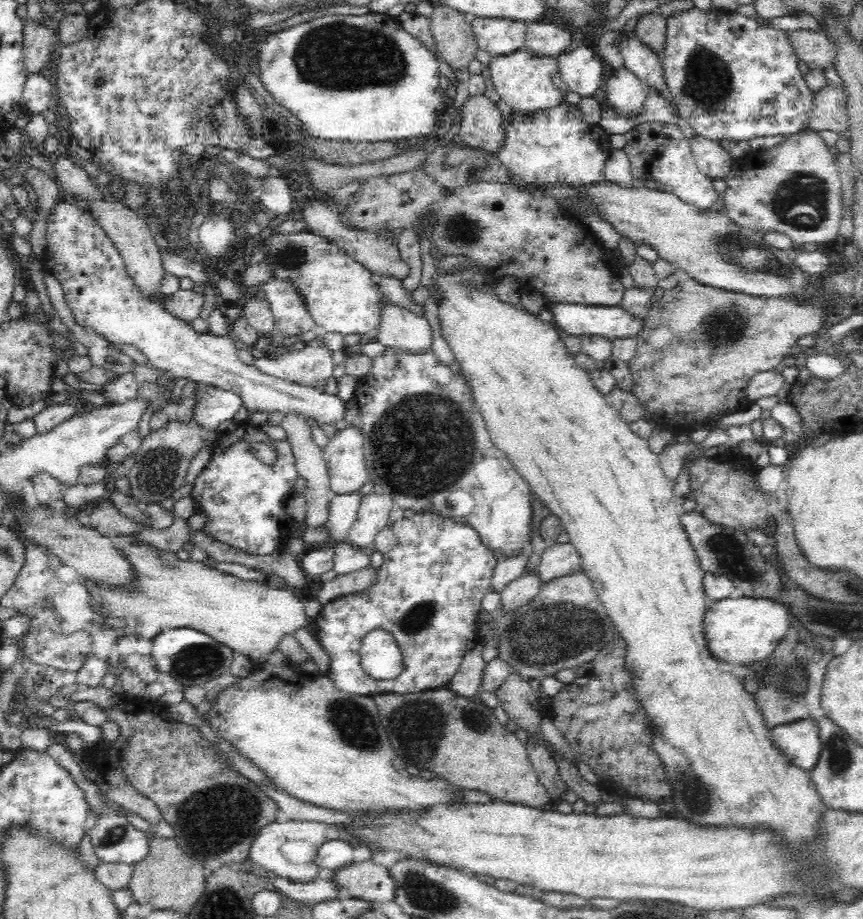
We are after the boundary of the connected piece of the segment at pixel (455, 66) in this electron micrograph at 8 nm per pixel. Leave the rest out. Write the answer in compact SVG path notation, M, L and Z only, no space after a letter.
M448 5L433 7L431 21L432 40L438 56L452 72L464 72L472 60L476 60L477 41L469 17Z

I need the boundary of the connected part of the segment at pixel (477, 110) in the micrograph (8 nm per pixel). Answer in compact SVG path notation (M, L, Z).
M485 95L469 96L460 112L459 138L467 147L498 154L508 140L507 126L498 106Z

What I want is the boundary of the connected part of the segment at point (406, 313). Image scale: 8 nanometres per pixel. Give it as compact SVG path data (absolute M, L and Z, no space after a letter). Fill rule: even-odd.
M384 300L383 326L376 333L384 347L412 355L432 353L434 334L423 316Z

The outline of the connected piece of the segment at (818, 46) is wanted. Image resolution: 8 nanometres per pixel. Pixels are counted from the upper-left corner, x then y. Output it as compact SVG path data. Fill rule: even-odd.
M796 30L789 34L790 43L794 47L794 51L802 62L806 62L811 70L826 68L834 68L836 66L836 58L838 58L838 45L826 36L821 30Z

